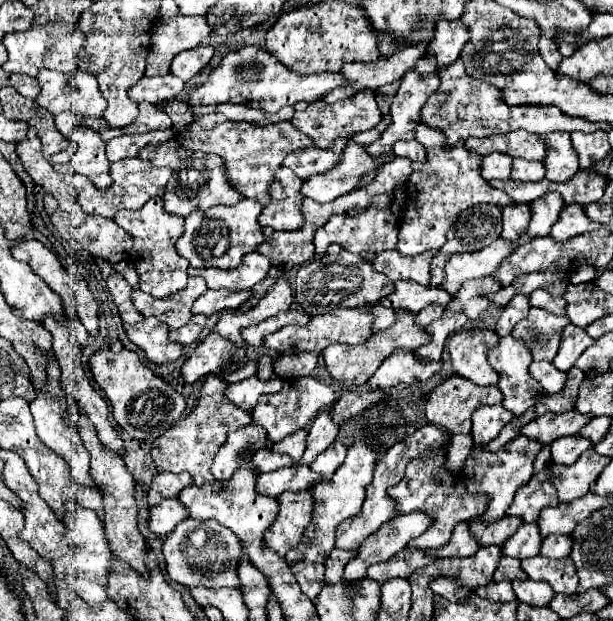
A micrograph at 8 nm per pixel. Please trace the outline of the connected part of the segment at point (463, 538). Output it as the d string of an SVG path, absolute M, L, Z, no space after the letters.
M459 523L453 533L451 533L451 539L447 545L435 549L435 551L429 551L433 557L469 557L473 555L473 551L477 551L477 543L473 543L473 537L469 535L469 525L467 523Z

